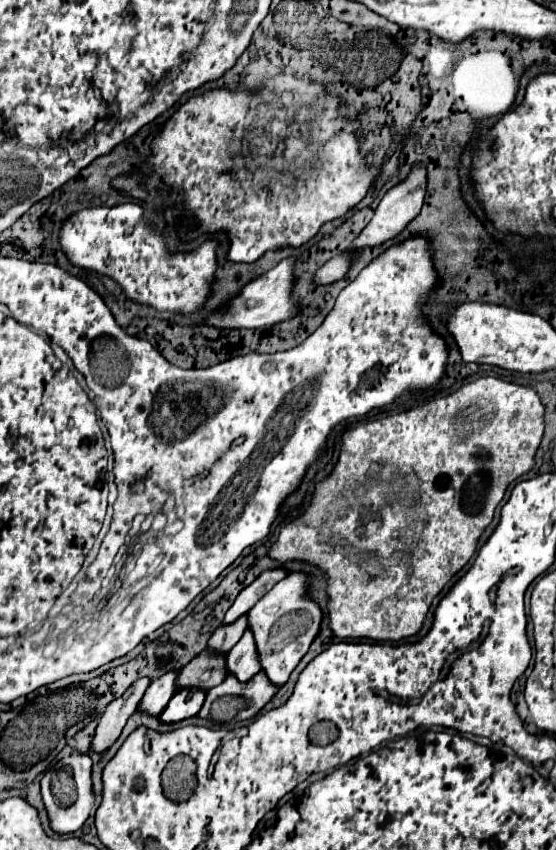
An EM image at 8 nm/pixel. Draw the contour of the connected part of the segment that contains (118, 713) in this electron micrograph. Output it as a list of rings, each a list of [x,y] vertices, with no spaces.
[[[141,678],[137,680],[123,696],[119,696],[117,700],[113,700],[105,714],[101,716],[99,724],[97,724],[97,730],[93,734],[93,740],[91,740],[91,752],[95,754],[103,754],[105,750],[109,750],[115,740],[119,738],[125,722],[129,720],[129,716],[137,710],[137,704],[141,700],[141,696],[145,694],[147,686],[151,684],[149,678]]]

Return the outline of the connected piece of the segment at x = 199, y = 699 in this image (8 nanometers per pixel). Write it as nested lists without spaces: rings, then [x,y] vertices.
[[[185,688],[181,692],[177,692],[165,712],[161,712],[159,720],[163,720],[165,724],[173,724],[173,722],[181,722],[181,720],[187,720],[191,716],[195,716],[201,706],[203,706],[203,700],[205,700],[205,692],[199,690],[199,688]]]

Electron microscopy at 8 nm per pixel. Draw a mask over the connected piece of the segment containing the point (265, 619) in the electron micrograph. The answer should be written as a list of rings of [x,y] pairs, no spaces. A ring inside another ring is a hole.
[[[287,574],[281,582],[277,582],[249,612],[247,612],[247,628],[255,636],[255,646],[259,654],[261,672],[265,672],[267,680],[275,686],[283,686],[299,660],[309,650],[313,638],[319,632],[321,610],[319,606],[307,598],[307,576],[305,574]]]

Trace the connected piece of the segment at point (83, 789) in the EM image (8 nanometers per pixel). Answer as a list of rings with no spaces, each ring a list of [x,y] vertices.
[[[73,754],[59,760],[57,766],[45,772],[45,778],[41,780],[41,794],[51,830],[57,834],[77,832],[89,818],[91,808],[95,804],[93,782],[91,782],[91,758],[87,754]]]

